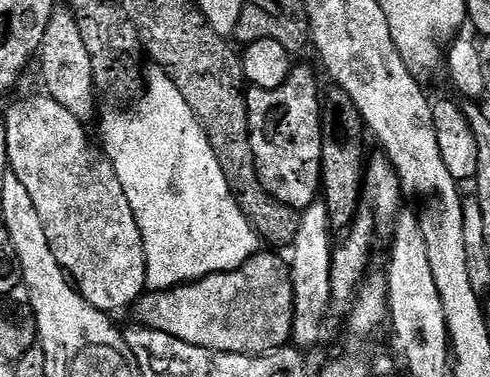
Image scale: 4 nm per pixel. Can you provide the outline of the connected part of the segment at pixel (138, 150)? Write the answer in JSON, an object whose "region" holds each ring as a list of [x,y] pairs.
{"region":[[[154,67],[151,70],[151,73],[149,70],[145,74],[144,92],[133,107],[110,107],[114,109],[108,110],[102,118],[99,116],[97,121],[99,120],[98,133],[102,136],[100,148],[112,163],[112,167],[116,171],[116,179],[120,179],[120,187],[124,187],[124,195],[128,195],[128,207],[132,207],[132,215],[136,215],[136,223],[140,227],[140,235],[144,239],[147,286],[151,290],[161,291],[164,289],[175,289],[178,285],[188,285],[192,281],[198,281],[200,278],[207,277],[213,273],[223,273],[224,271],[232,271],[236,267],[240,267],[248,258],[259,252],[260,238],[258,232],[251,225],[250,220],[240,211],[240,207],[234,198],[234,193],[228,187],[228,179],[224,179],[224,171],[220,171],[220,159],[216,159],[216,151],[212,151],[208,135],[204,131],[204,127],[196,119],[192,107],[188,107],[184,95],[180,95],[176,83],[172,83],[172,79],[163,69]]]}

